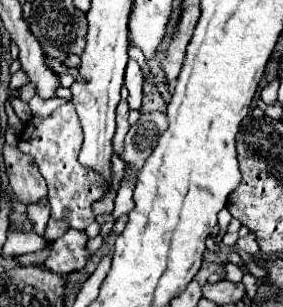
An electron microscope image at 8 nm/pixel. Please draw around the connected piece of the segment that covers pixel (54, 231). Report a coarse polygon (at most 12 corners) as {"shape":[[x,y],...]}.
{"shape":[[50,218],[44,237],[49,241],[63,235],[69,224]]}

